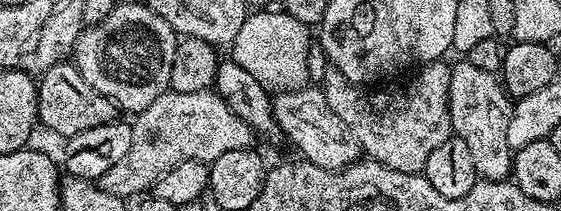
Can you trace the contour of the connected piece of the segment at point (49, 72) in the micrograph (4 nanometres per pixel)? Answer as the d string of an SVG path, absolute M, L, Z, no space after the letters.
M69 61L56 64L52 68L48 68L37 79L37 100L38 100L38 119L37 121L54 134L59 134L62 140L76 136L80 132L88 132L88 128L100 128L100 124L108 124L115 121L119 117L120 110L111 98L106 98L100 92L94 91L81 78L81 74L74 64Z

